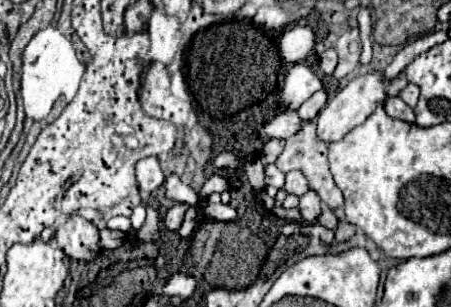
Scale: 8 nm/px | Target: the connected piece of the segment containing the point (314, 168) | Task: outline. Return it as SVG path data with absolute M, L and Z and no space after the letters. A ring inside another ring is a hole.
M305 122L303 128L301 128L295 136L287 138L285 150L283 150L283 154L277 158L275 166L277 166L283 174L287 174L287 172L291 172L291 170L303 172L305 178L309 180L309 186L319 194L319 198L321 198L331 210L343 208L343 194L341 194L341 190L335 186L333 176L331 176L331 170L329 170L329 164L327 164L327 144L317 138L317 134L315 134L315 124L313 124L313 122Z

